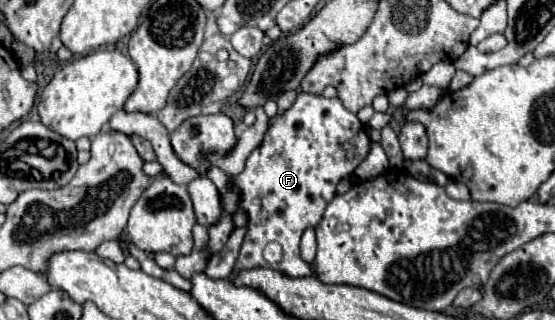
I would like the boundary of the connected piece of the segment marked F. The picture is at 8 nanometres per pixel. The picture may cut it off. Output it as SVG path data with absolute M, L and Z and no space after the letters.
M300 92L294 106L288 112L270 118L270 128L262 144L248 156L244 172L236 176L236 182L232 176L228 178L230 186L232 184L240 186L242 208L248 214L248 234L236 258L234 272L264 268L267 261L272 270L278 270L286 276L314 276L312 266L300 258L300 250L298 250L300 236L306 228L310 226L314 228L322 220L324 208L336 194L338 180L342 176L350 176L356 170L356 166L366 158L368 150L370 150L370 138L362 122L356 118L356 114L346 110L338 98L324 98L324 96L312 96Z

